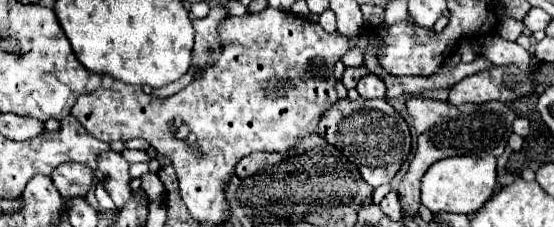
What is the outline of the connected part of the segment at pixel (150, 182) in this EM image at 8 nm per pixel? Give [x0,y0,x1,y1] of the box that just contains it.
[141,172,165,202]

